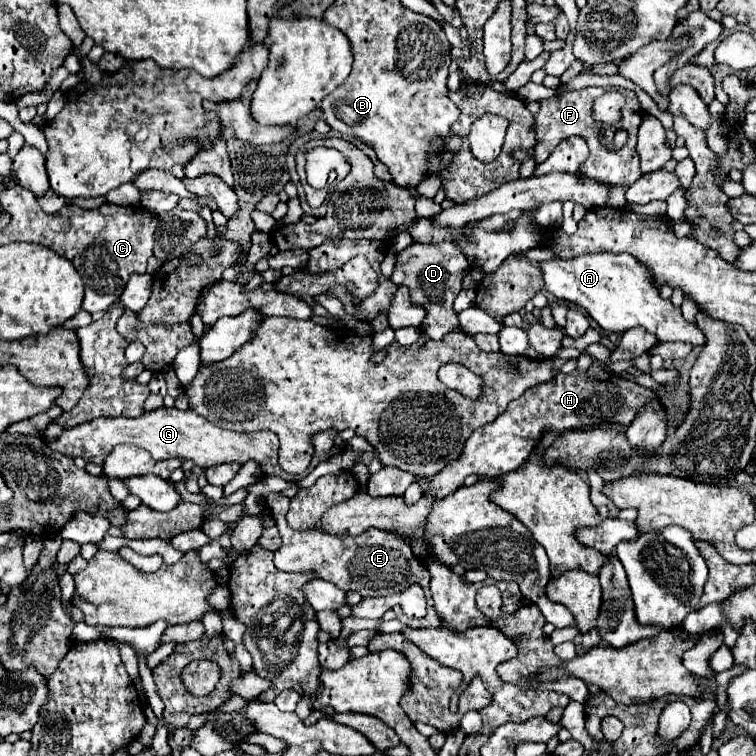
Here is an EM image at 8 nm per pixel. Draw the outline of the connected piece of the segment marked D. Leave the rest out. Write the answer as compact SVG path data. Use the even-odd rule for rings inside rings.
M413 242L403 252L397 254L397 264L395 264L391 280L397 286L411 288L411 300L417 306L423 306L427 312L427 318L423 320L421 330L429 338L441 340L441 336L445 336L447 332L461 330L457 312L453 310L453 300L459 294L459 290L463 286L463 276L467 272L469 272L469 262L459 246L455 246L451 242L441 242L441 244Z

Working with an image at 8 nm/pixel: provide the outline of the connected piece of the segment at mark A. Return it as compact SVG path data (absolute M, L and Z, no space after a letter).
M589 254L571 260L549 260L541 262L541 272L545 288L559 300L569 300L583 306L589 316L607 332L625 332L631 328L645 328L659 342L685 342L691 346L703 346L705 336L697 324L687 322L681 310L671 304L671 300L661 298L657 284L653 284L653 274L645 264L639 264L631 254Z

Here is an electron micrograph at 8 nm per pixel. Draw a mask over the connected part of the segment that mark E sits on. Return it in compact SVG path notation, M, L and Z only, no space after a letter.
M269 494L265 496L265 504L271 512L271 518L277 522L279 534L281 534L281 548L273 554L273 562L283 572L311 572L315 570L323 580L333 582L341 590L357 590L363 598L369 596L389 596L389 594L401 594L411 584L419 584L425 590L427 596L427 616L419 620L419 626L439 626L439 618L433 610L433 600L429 592L429 572L425 564L411 552L411 548L395 538L389 532L381 532L377 528L369 528L369 532L363 532L361 536L333 536L331 532L313 530L311 534L299 534L293 532L285 522L287 508L277 508L283 504L285 498L281 494Z

